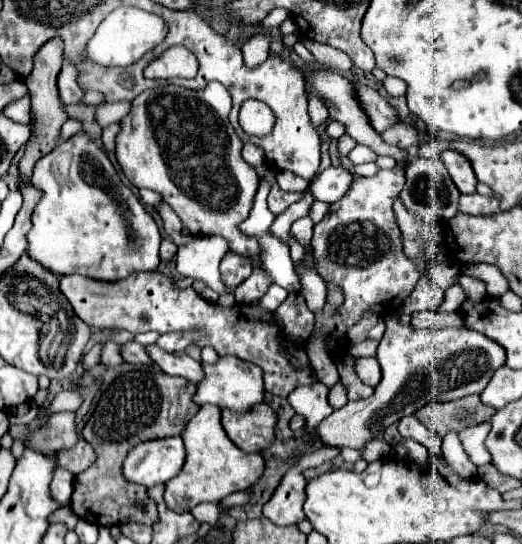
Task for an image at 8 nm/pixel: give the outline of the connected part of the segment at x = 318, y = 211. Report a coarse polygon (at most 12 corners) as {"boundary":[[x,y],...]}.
{"boundary":[[314,201],[308,217],[318,223],[326,211],[328,203]]}

